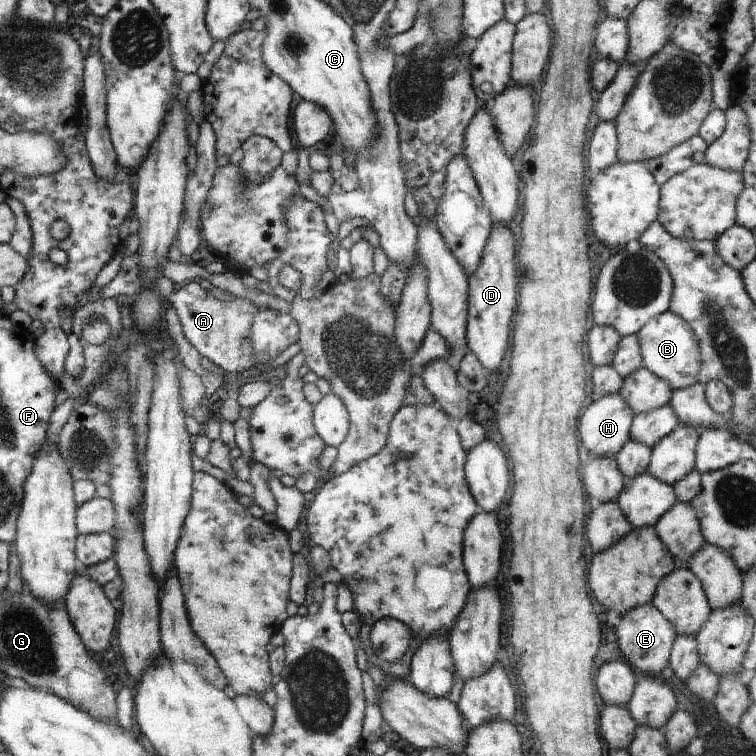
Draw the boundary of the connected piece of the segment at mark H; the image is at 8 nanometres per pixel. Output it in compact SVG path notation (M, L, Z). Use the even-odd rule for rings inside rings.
M616 393L592 400L580 418L580 440L598 457L614 457L629 439L633 410L625 398Z

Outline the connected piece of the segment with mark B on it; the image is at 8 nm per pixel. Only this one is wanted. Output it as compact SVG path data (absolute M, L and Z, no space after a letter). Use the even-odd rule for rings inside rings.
M668 309L656 318L651 318L636 335L643 356L643 366L669 383L673 392L698 382L701 350L693 330L683 318Z

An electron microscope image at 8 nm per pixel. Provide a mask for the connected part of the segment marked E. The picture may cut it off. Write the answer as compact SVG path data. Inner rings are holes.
M642 605L632 609L624 616L621 616L620 627L616 629L615 634L618 638L620 650L626 656L626 660L630 662L631 667L634 666L642 674L662 678L662 670L669 664L671 648L677 634L660 610L652 605Z

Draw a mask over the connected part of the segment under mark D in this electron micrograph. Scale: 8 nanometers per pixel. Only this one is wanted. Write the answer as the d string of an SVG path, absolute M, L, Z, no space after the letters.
M493 226L482 256L482 266L468 276L470 290L470 310L466 322L466 346L478 358L481 366L490 372L496 372L502 364L504 352L508 350L510 322L516 308L518 296L518 278L516 278L516 260L514 260L514 236L504 226Z

